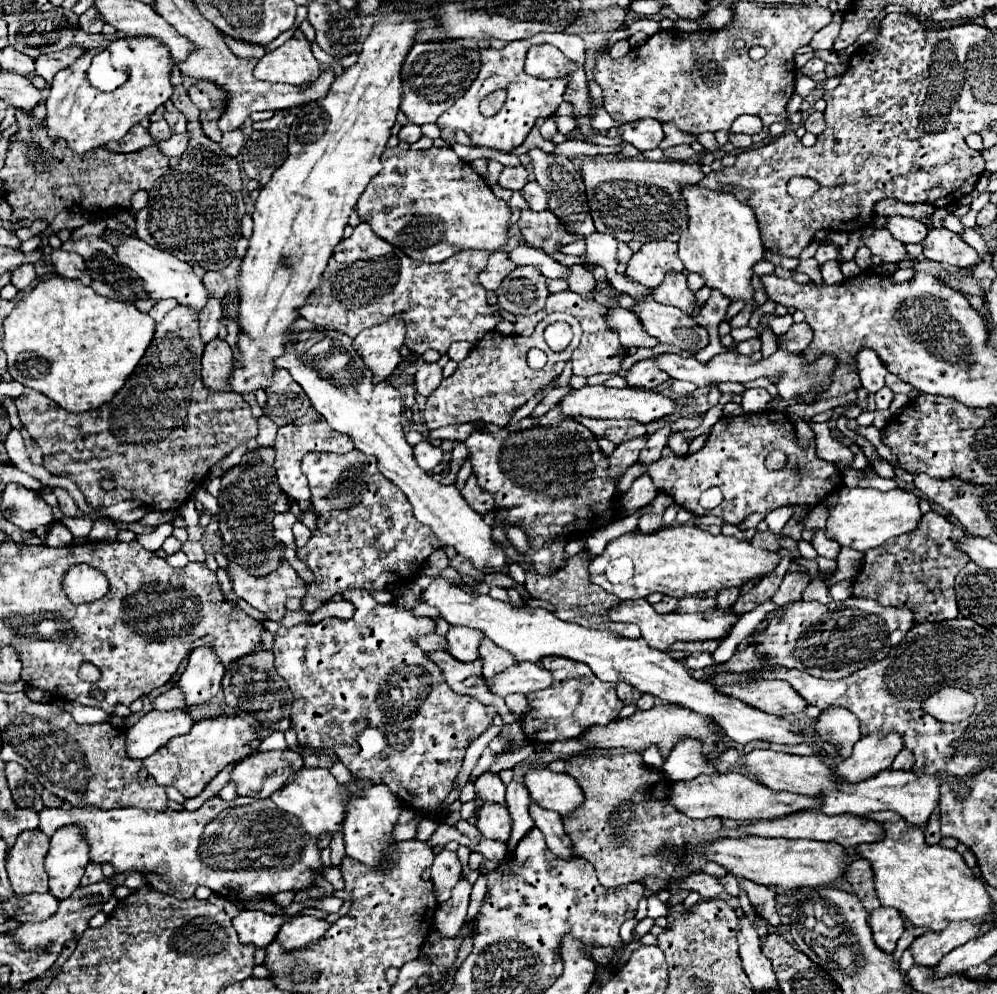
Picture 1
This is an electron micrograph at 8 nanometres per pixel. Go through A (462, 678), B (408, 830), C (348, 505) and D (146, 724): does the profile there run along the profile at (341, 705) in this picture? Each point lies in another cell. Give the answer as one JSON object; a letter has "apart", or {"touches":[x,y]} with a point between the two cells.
{"A":{"touches":[456,691]},"B":{"touches":[421,812]},"C":{"touches":[354,588]},"D":"apart"}

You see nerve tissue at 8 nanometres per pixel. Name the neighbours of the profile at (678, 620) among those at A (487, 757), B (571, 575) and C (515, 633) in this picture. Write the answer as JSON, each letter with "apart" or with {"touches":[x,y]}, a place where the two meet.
{"A":"apart","B":{"touches":[621,621]},"C":{"touches":[652,647]}}

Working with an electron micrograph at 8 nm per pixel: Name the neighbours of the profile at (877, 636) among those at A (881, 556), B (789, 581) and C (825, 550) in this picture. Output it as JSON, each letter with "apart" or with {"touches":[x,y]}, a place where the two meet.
{"A":{"touches":[887,606]},"B":{"touches":[790,602]},"C":"apart"}

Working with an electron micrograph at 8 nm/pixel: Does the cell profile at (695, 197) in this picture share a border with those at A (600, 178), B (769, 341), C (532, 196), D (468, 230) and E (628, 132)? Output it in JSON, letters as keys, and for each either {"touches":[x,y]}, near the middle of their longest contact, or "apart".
{"A":{"touches":[686,207]},"B":"apart","C":"apart","D":"apart","E":"apart"}

